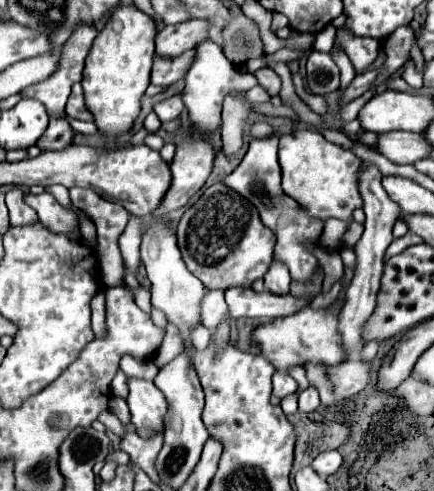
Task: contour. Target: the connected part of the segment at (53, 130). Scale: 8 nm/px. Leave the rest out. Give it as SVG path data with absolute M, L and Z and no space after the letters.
M51 117L47 131L39 137L37 147L41 151L57 151L71 145L73 129L67 123L67 117Z

